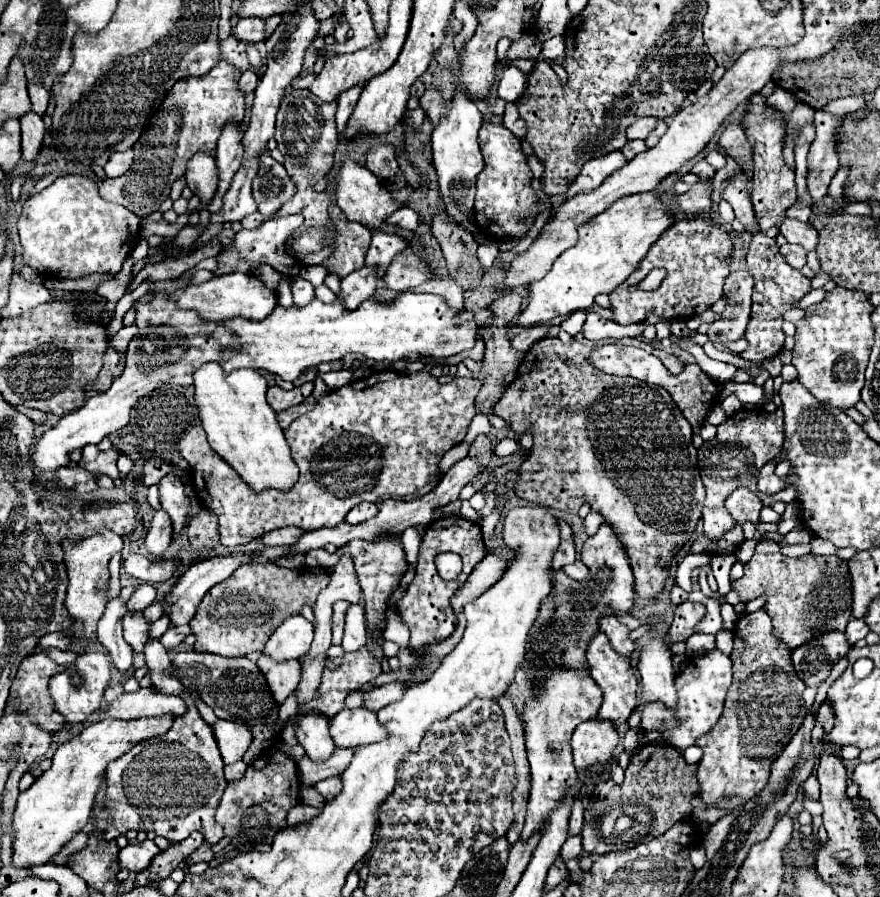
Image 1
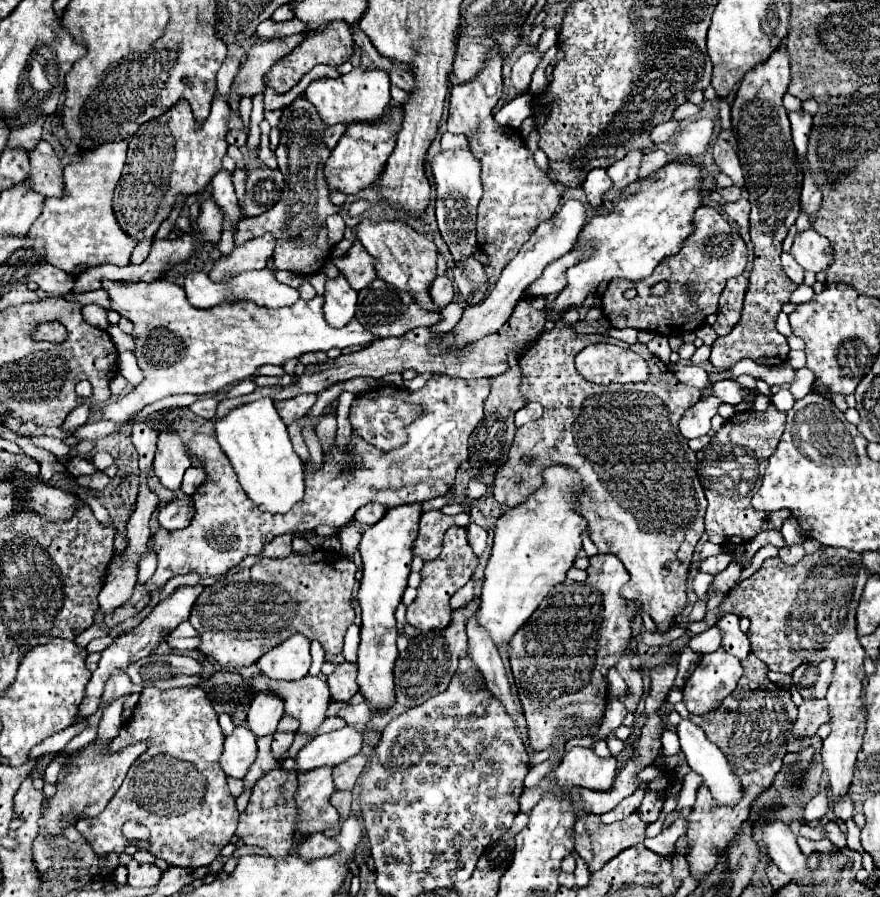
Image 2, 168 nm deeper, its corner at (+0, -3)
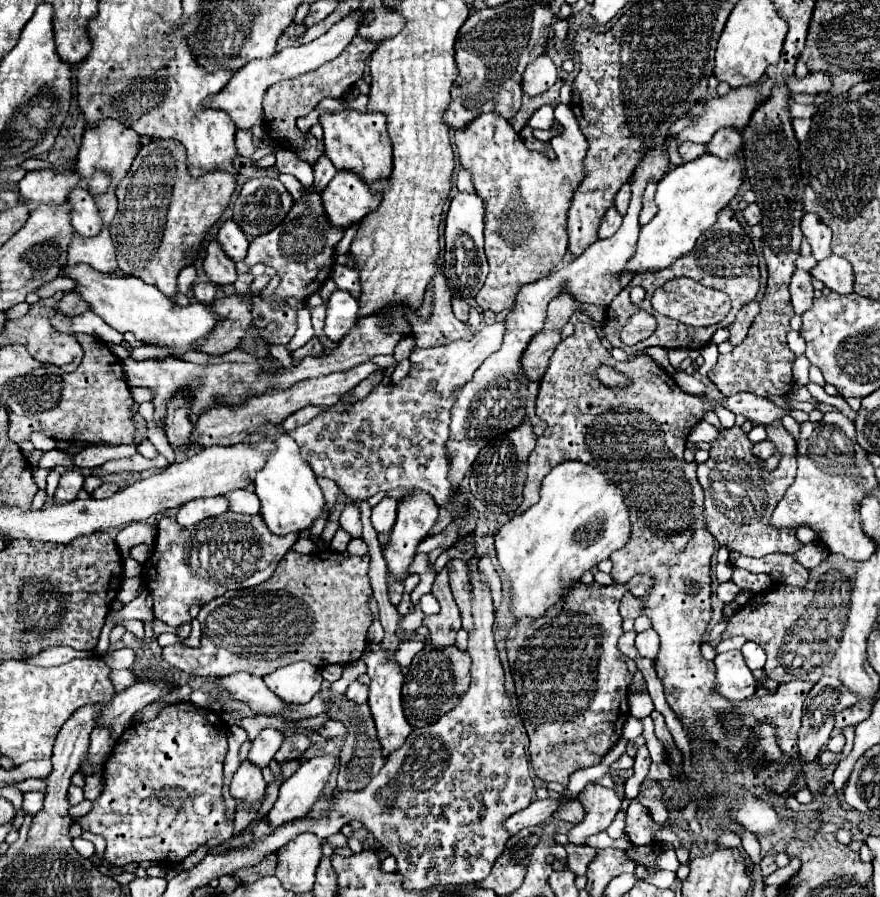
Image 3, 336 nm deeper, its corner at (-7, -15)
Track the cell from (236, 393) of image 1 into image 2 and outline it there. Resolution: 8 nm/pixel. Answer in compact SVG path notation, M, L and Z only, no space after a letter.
M256 400L250 404L244 404L240 408L234 408L228 416L222 420L214 422L216 428L216 440L222 448L222 452L228 456L230 464L234 466L238 480L248 494L250 500L256 502L256 506L262 512L272 512L272 514L286 514L296 502L302 500L304 496L304 464L298 458L298 454L292 448L292 442L286 432L286 424L280 420L274 402L272 400Z

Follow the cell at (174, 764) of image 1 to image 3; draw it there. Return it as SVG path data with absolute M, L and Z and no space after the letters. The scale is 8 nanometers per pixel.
M191 702L165 706L153 720L131 724L113 748L103 770L103 790L93 800L89 814L77 818L83 832L105 838L105 860L115 866L151 860L163 866L183 862L191 852L207 840L227 842L233 836L235 822L225 812L223 796L223 760L227 752L227 736L219 724L219 714L199 712Z

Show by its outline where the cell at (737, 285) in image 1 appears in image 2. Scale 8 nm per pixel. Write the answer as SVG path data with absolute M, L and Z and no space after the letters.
M736 276L726 284L726 288L720 296L718 318L712 326L718 336L730 334L730 330L738 324L738 320L742 316L742 302L744 302L746 288L748 288L748 278L744 278L744 276Z

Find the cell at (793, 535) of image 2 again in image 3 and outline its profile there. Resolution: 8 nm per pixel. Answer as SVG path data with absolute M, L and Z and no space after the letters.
M801 525L797 528L796 536L798 541L803 545L817 540L817 534L815 534L815 531L805 525Z

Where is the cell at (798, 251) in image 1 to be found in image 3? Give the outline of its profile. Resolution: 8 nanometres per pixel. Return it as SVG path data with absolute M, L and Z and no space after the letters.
M795 270L791 278L791 304L795 314L803 314L813 302L813 286L811 274L805 270Z

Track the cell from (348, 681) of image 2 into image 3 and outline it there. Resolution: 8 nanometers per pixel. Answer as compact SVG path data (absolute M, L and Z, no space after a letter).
M355 680L355 682L349 684L349 690L347 690L345 696L347 696L347 700L351 700L355 704L365 704L367 702L367 692L369 692L369 688Z

